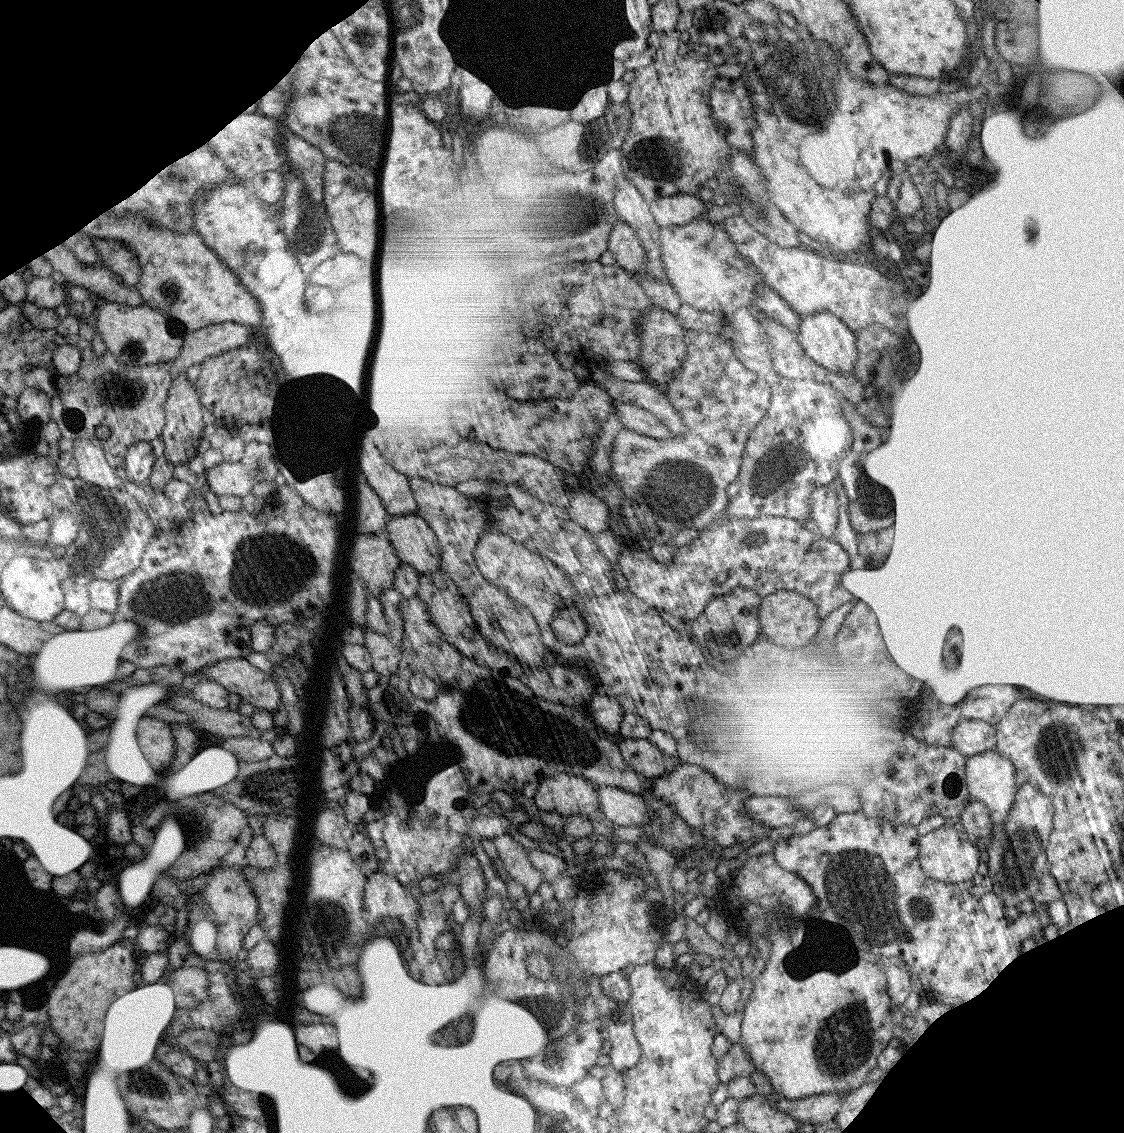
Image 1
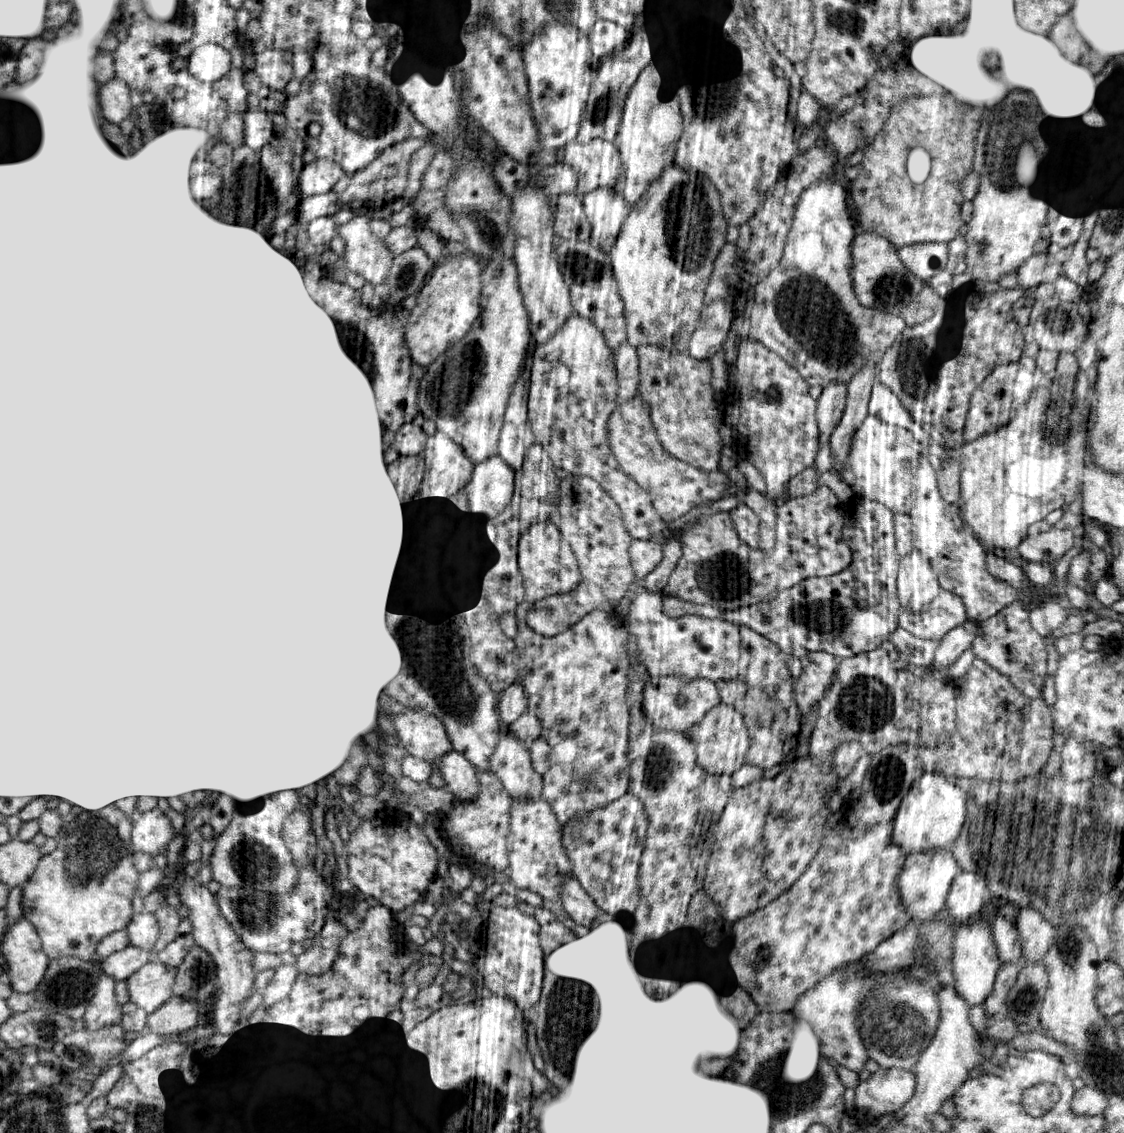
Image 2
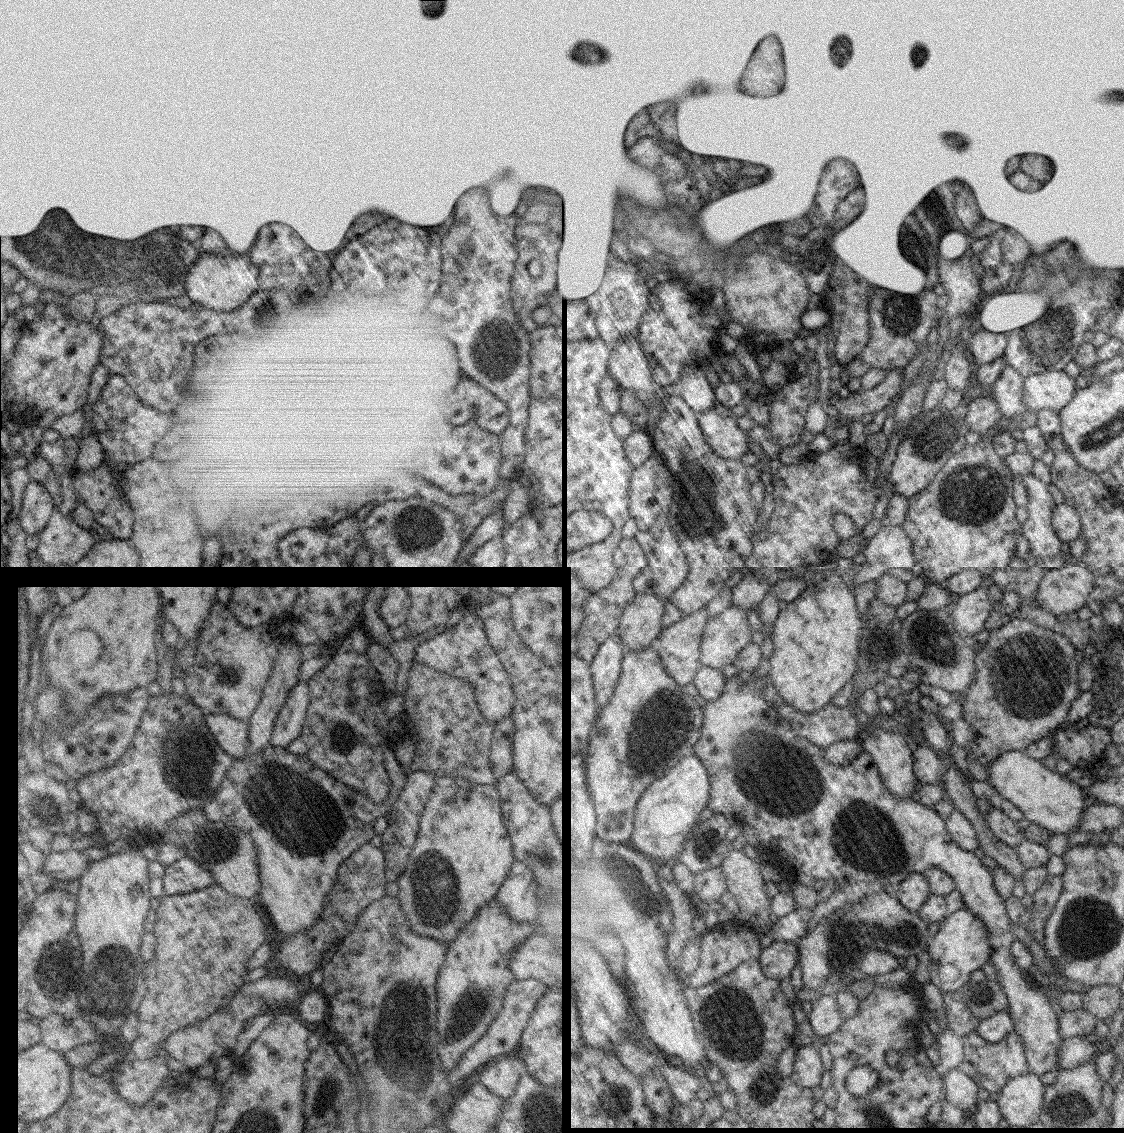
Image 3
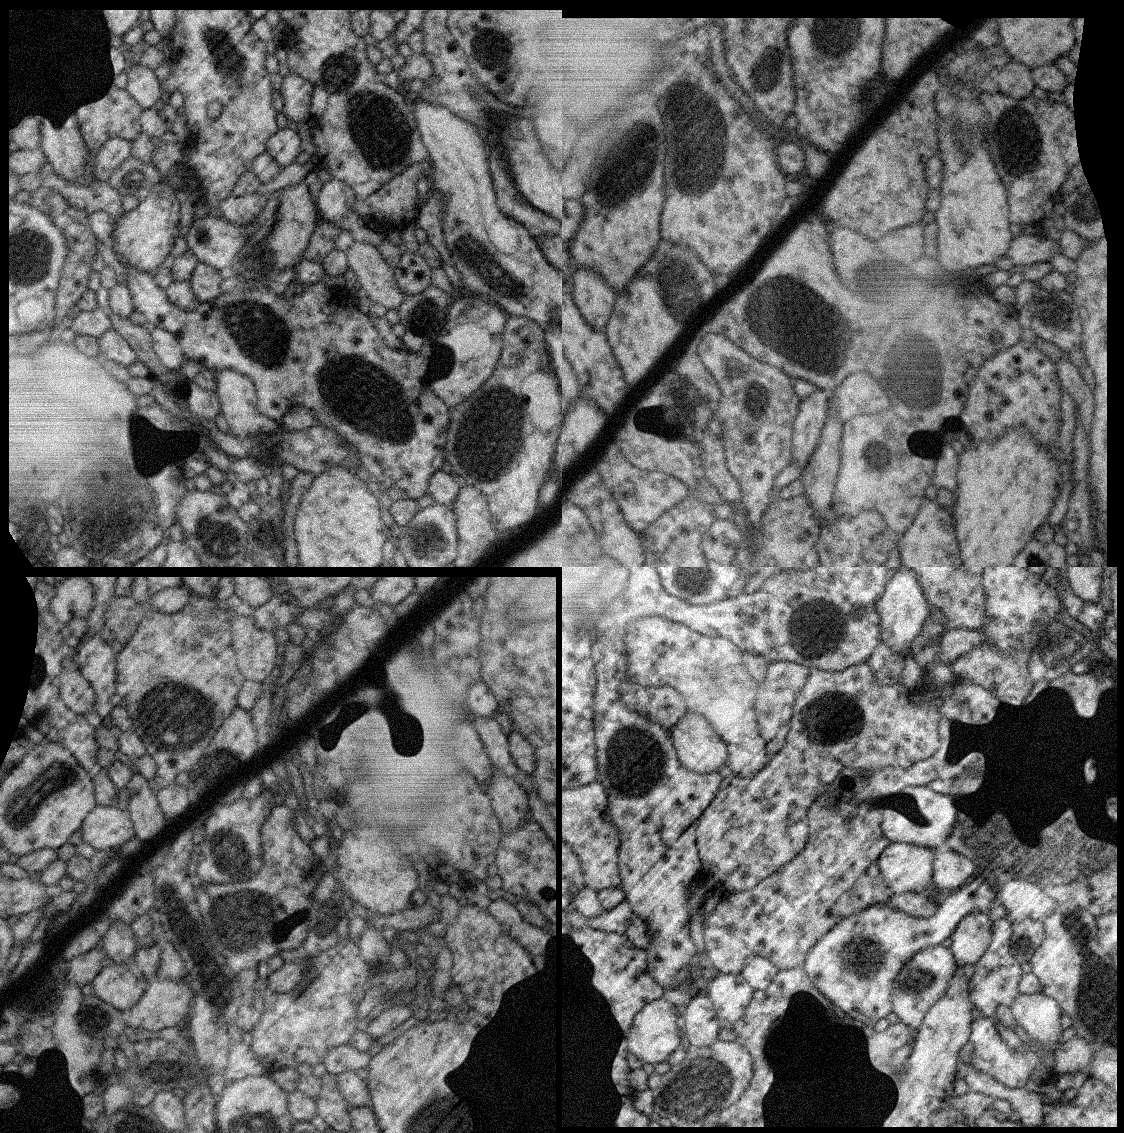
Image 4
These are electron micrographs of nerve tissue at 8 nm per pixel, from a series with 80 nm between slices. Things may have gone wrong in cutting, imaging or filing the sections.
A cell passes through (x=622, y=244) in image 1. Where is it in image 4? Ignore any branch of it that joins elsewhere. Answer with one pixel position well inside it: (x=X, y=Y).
(x=808, y=427)

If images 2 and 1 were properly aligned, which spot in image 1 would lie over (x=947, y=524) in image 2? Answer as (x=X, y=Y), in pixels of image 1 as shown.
(x=813, y=267)

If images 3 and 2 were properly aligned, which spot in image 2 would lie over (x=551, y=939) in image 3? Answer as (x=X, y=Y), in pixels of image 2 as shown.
(x=572, y=184)

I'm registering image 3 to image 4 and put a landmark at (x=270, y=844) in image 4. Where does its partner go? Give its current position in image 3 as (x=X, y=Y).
(x=860, y=325)

